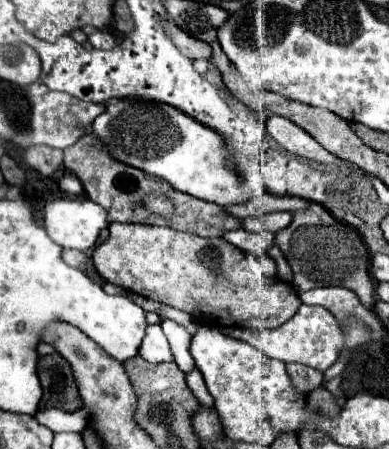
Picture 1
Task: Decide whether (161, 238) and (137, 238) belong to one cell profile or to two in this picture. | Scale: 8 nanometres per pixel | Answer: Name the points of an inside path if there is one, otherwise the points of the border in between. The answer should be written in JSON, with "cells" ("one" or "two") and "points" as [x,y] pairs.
{"cells":"one","points":[[161,234]]}

